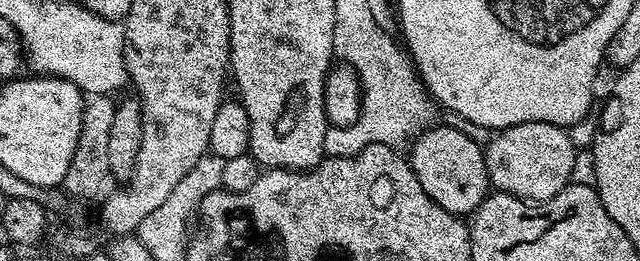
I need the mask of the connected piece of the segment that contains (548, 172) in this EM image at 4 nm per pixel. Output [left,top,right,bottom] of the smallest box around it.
[484,120,577,203]

